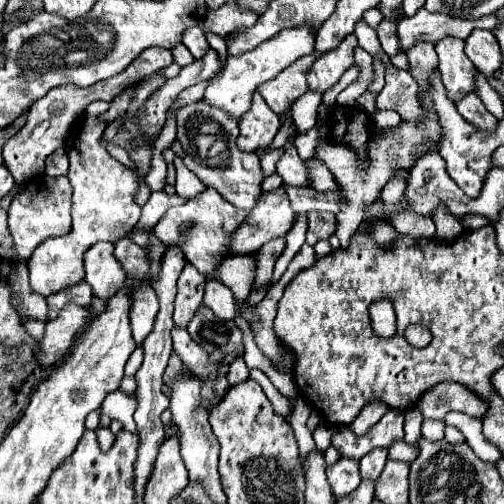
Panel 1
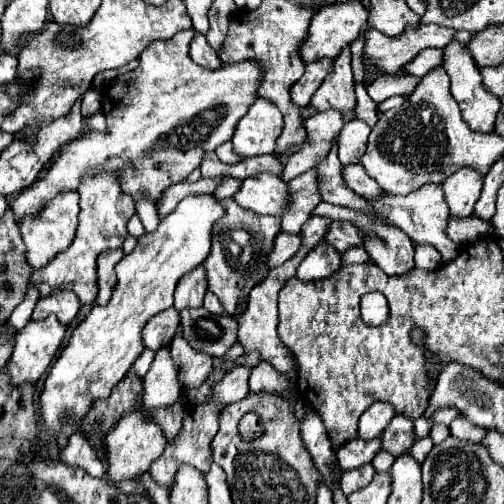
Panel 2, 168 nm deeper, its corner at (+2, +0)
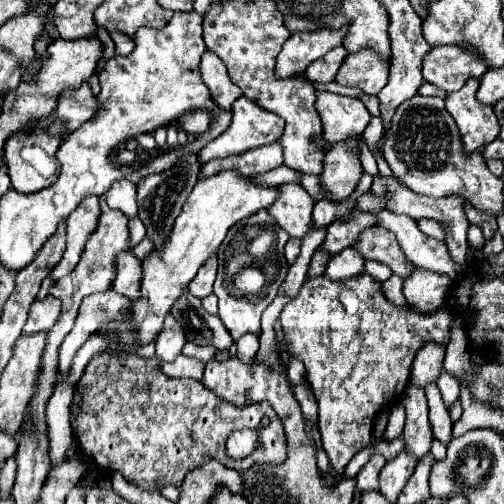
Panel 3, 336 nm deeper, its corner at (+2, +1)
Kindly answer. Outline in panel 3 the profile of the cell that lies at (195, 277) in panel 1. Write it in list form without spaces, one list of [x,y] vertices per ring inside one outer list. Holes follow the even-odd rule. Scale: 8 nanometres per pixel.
[[[213,254],[197,272],[197,276],[189,284],[189,292],[197,298],[205,298],[213,292],[213,282],[217,276],[217,256]]]

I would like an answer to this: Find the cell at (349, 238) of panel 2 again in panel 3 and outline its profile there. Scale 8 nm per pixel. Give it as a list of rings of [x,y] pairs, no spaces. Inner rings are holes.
[[[383,226],[367,228],[361,236],[361,242],[355,246],[355,250],[359,250],[363,258],[367,260],[377,260],[377,262],[387,264],[393,270],[393,274],[401,278],[407,278],[411,274],[413,266],[403,254],[395,234]]]

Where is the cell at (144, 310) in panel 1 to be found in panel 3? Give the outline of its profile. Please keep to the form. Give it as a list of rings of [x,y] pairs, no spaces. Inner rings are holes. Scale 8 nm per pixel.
[[[169,314],[165,318],[163,330],[157,336],[157,358],[161,358],[163,362],[173,362],[181,354],[185,342],[187,340],[185,340],[183,330],[179,328],[177,320]]]

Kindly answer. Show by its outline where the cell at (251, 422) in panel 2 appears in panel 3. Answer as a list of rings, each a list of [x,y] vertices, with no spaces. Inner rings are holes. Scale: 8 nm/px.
[[[101,352],[85,368],[81,380],[77,382],[77,392],[81,396],[81,406],[71,414],[71,428],[77,438],[79,454],[91,462],[97,470],[103,472],[121,472],[127,482],[135,484],[141,490],[159,490],[167,484],[181,486],[187,472],[203,466],[209,460],[217,460],[231,470],[245,472],[253,464],[281,464],[287,458],[287,442],[281,420],[275,416],[275,410],[267,402],[233,406],[227,400],[221,400],[201,382],[191,378],[167,378],[161,372],[159,358],[141,358],[135,352]],[[263,418],[269,418],[269,426],[261,430],[261,446],[247,460],[231,460],[225,454],[225,442],[233,430],[257,428]]]

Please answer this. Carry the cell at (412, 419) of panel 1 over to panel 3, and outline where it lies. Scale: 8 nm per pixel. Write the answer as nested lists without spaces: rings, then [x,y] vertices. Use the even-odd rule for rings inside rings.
[[[431,383],[429,386],[425,386],[425,394],[427,394],[427,400],[429,400],[429,416],[431,416],[431,424],[433,424],[433,434],[443,444],[449,444],[451,438],[453,438],[451,436],[453,422],[447,414],[443,400],[441,400],[441,392],[439,392],[437,384]]]

